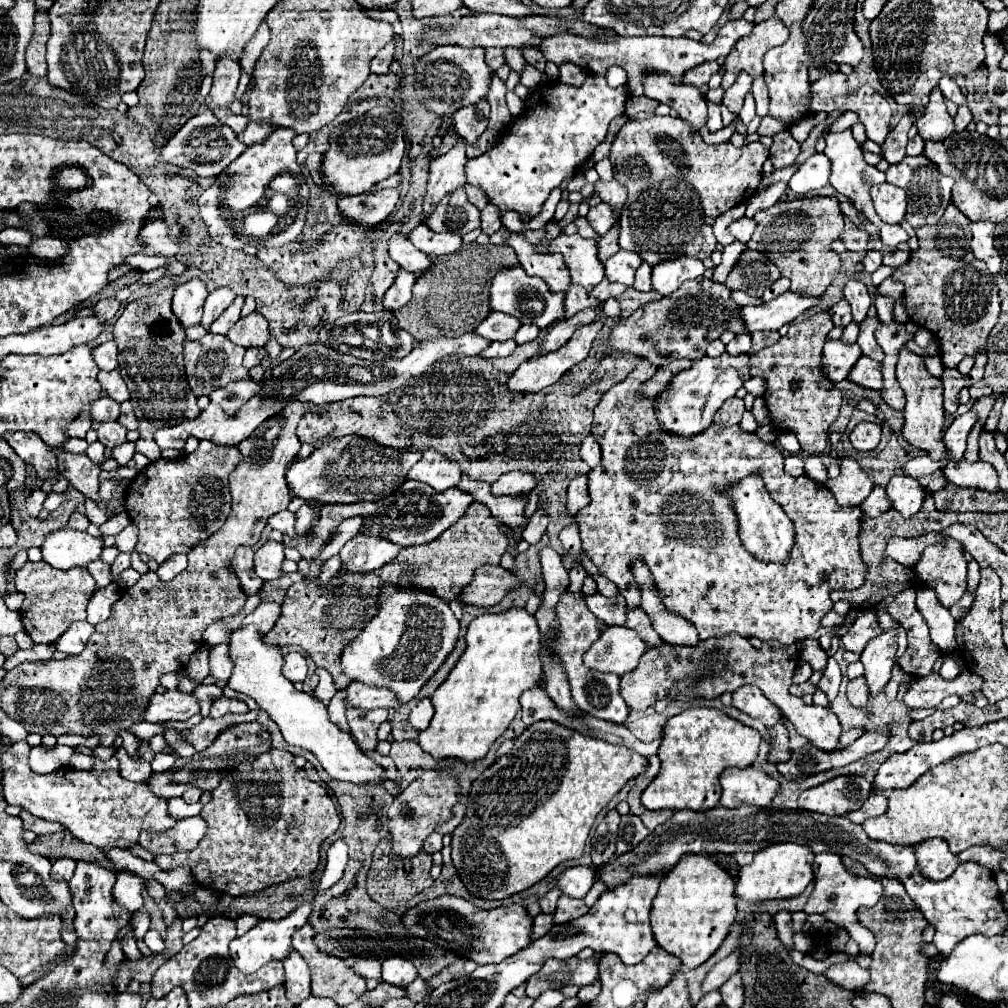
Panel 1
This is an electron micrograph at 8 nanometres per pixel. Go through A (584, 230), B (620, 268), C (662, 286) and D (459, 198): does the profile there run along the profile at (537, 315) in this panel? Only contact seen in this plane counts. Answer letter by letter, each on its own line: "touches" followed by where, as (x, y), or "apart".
A: apart
B: apart
C: apart
D: apart

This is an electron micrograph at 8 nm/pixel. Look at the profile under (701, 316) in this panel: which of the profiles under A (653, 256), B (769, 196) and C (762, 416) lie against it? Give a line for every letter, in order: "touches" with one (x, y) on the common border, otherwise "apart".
A: apart
B: apart
C: apart

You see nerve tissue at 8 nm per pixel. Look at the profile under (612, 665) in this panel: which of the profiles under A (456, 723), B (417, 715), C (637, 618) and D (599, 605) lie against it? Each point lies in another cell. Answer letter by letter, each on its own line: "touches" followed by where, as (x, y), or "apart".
A: apart
B: apart
C: touches (637, 635)
D: touches (615, 625)

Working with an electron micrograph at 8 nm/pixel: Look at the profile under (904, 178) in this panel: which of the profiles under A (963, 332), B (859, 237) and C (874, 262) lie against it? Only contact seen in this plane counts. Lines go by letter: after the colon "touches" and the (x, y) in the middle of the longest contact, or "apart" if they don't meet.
A: touches (937, 222)
B: apart
C: apart

